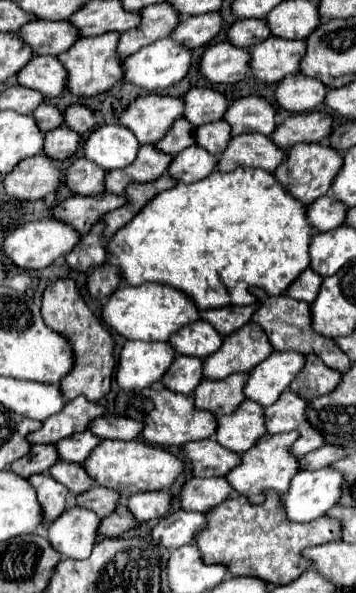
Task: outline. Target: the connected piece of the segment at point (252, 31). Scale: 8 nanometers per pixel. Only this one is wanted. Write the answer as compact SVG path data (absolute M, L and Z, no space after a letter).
M242 19L236 21L228 31L228 41L240 47L254 47L256 43L270 37L270 27L264 19Z

